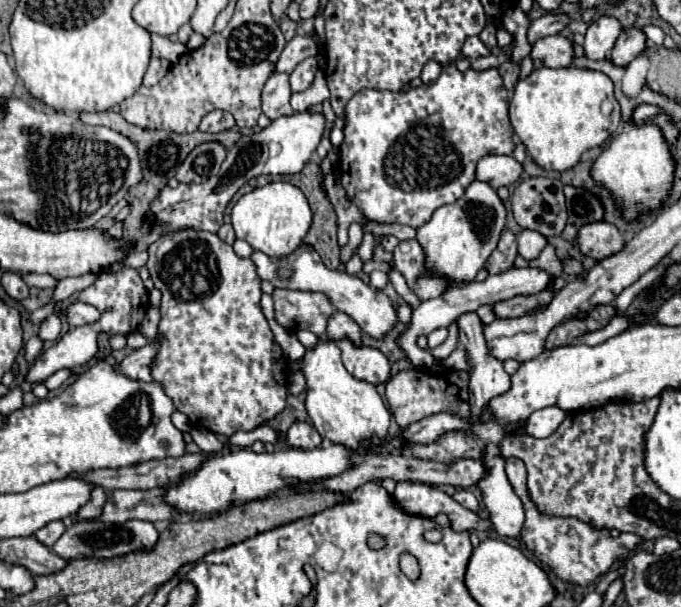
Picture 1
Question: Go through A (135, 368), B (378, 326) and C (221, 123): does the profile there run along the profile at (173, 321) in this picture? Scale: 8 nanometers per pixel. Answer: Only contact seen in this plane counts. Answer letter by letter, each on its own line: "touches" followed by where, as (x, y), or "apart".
A: touches (154, 357)
B: touches (255, 269)
C: apart

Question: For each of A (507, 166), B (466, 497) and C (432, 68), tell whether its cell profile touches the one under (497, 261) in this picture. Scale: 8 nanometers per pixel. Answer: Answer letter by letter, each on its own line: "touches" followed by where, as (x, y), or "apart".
A: apart
B: apart
C: apart

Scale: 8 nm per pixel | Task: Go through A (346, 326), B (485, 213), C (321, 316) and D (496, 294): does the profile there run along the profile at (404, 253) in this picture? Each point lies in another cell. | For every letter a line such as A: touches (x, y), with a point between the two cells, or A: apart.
A: apart
B: touches (426, 265)
C: apart
D: touches (436, 296)

